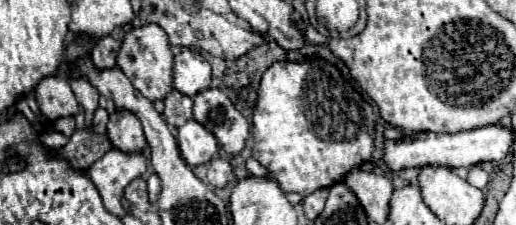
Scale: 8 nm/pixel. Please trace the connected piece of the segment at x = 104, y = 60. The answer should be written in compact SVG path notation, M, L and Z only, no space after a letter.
M106 35L106 37L100 37L96 41L96 45L90 51L90 57L92 57L96 67L100 67L100 69L112 69L112 67L116 67L118 49L120 49L120 41L114 39L112 35Z

